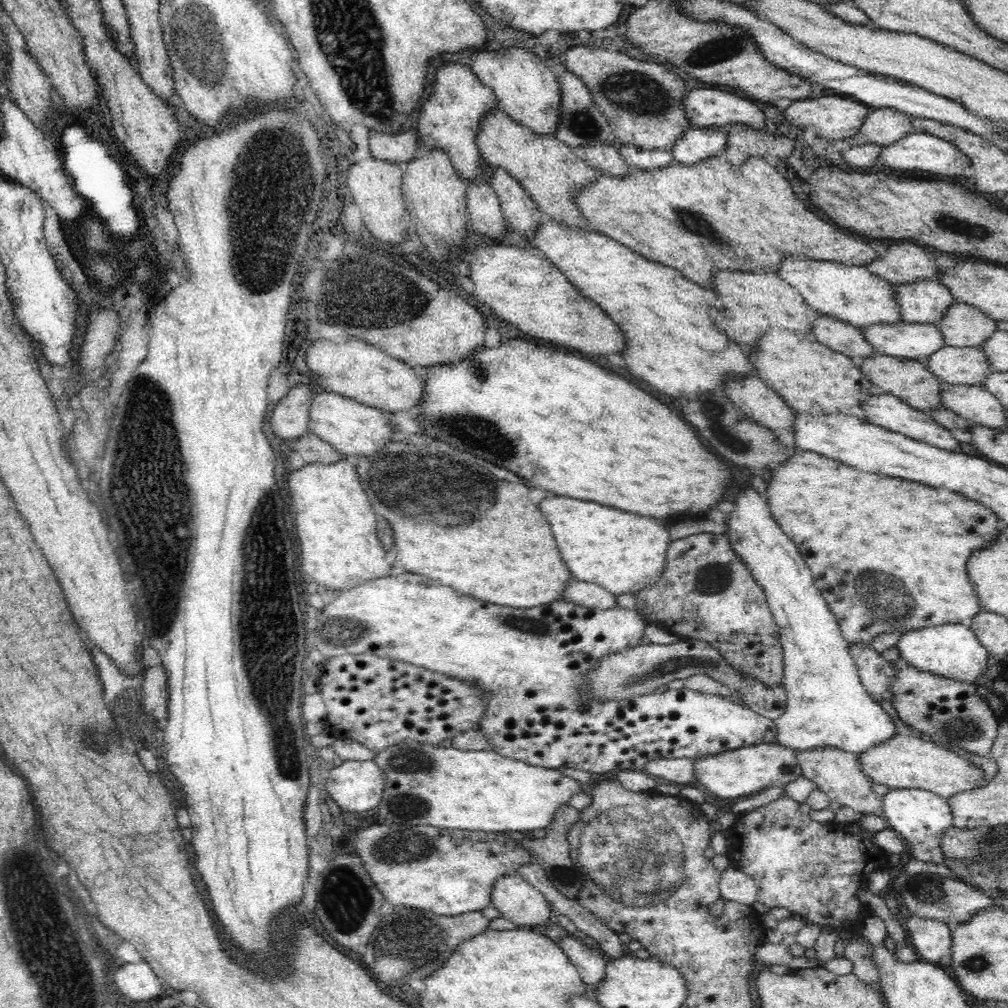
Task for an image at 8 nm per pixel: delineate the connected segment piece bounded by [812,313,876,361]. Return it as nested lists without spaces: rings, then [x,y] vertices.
[[[818,313],[813,325],[812,332],[818,343],[855,361],[876,354],[873,346],[864,339],[862,330],[844,321]]]

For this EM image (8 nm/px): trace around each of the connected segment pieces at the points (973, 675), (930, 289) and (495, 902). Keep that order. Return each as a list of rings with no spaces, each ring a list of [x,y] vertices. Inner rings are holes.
[[[943,624],[909,630],[902,635],[894,648],[898,649],[901,664],[913,666],[914,669],[922,672],[972,684],[978,676],[985,673],[987,660],[990,658],[989,652],[983,648],[973,630],[959,624]]]
[[[922,280],[910,284],[892,284],[896,293],[901,320],[909,323],[932,324],[954,306],[954,296],[937,280]]]
[[[516,874],[498,877],[498,882],[492,888],[491,906],[494,906],[502,918],[517,924],[519,928],[532,928],[554,921],[554,915],[549,902],[538,890]]]

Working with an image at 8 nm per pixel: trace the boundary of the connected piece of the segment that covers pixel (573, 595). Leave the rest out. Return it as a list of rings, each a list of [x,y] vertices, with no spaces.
[[[570,582],[562,591],[561,600],[602,610],[618,607],[616,595],[590,582]]]

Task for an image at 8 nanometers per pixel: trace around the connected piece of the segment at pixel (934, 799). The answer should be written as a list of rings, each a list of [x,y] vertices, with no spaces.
[[[917,788],[890,789],[883,796],[882,818],[892,830],[900,833],[910,844],[910,856],[922,860],[922,862],[934,862],[934,864],[945,865],[944,855],[940,852],[939,842],[941,832],[953,825],[952,809],[947,803],[947,799],[938,796],[929,790]]]

